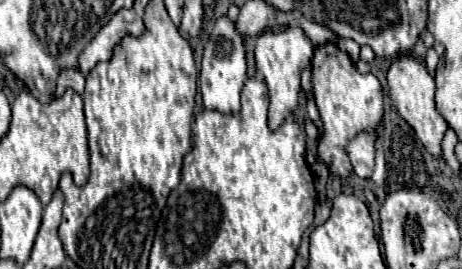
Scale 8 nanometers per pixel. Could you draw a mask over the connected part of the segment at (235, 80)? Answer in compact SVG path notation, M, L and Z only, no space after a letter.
M225 16L217 20L211 30L211 36L205 44L205 54L201 60L199 72L199 90L203 98L203 106L207 110L217 110L221 114L237 114L239 112L239 94L247 80L247 66L245 66L245 44L239 38L235 24L229 22Z

